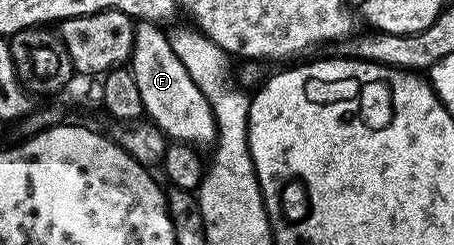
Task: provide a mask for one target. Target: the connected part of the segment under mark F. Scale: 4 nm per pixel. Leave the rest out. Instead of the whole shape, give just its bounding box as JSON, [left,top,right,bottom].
[129,21,218,148]

